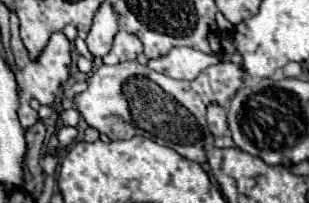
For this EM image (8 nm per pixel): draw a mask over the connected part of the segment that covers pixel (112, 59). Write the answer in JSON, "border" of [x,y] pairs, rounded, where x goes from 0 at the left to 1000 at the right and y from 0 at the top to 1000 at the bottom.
{"border":[[[382,153],[369,172],[369,222],[356,241],[350,271],[330,281],[330,310],[343,320],[369,320],[369,310],[395,310],[414,291],[440,291],[440,271],[460,261],[460,212],[440,172],[408,163],[408,153]]]}

